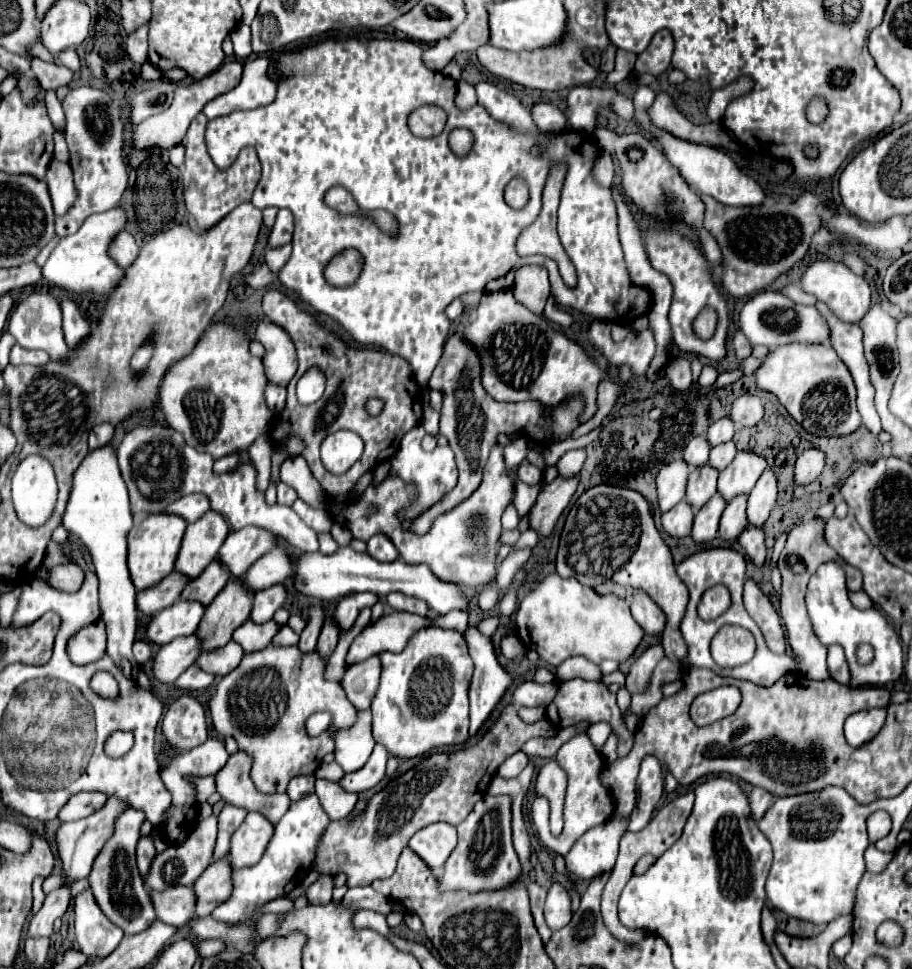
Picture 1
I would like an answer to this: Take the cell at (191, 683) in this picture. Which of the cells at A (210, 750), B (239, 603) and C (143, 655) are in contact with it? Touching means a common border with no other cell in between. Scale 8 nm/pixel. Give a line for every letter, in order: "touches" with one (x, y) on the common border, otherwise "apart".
A: apart
B: apart
C: apart

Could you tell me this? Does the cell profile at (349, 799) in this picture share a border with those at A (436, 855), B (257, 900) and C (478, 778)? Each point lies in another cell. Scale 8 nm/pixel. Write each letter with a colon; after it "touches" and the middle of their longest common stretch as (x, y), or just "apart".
A: apart
B: touches (322, 806)
C: touches (343, 817)

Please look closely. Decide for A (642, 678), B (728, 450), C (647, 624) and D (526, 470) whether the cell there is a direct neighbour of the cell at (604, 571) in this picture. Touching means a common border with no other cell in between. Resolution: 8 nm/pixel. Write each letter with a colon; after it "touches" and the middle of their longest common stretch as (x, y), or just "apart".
A: touches (663, 649)
B: apart
C: touches (654, 603)
D: apart

